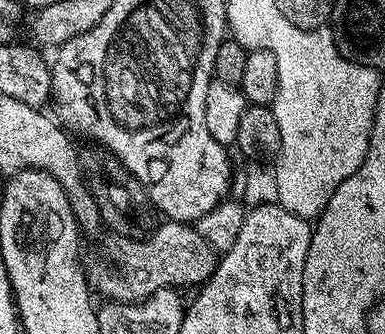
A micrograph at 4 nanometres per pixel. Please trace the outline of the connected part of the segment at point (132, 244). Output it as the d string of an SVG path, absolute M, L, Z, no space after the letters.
M169 220L163 221L153 232L147 233L145 238L129 238L128 236L120 236L119 234L110 232L105 236L106 239L98 246L98 255L94 258L94 263L89 263L88 266L88 281L95 291L98 290L103 294L103 299L109 300L111 302L121 302L123 304L127 302L142 302L148 296L152 296L152 292L160 292L161 290L169 290L171 288L183 288L182 286L190 286L195 282L195 284L201 284L206 281L207 278L214 275L214 270L218 266L219 255L210 247L208 240L204 240L204 236L200 236L200 232L193 225L184 222L171 222Z

